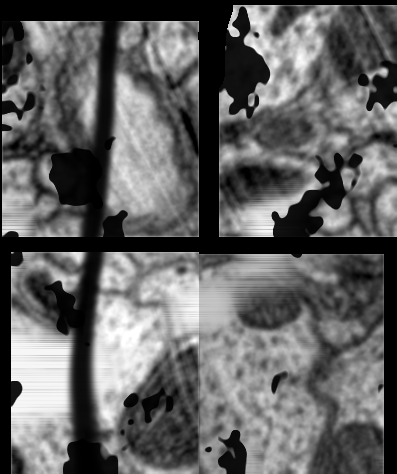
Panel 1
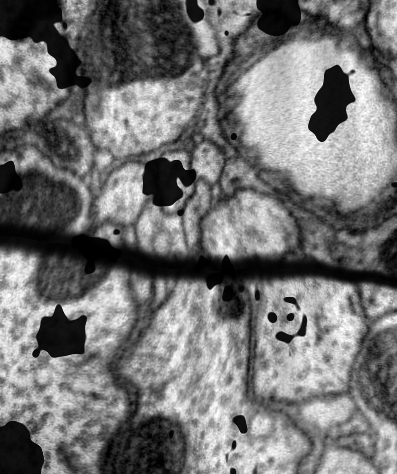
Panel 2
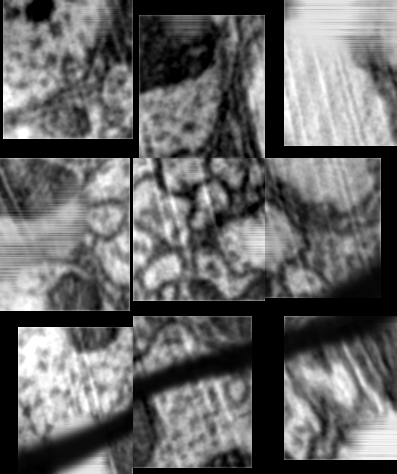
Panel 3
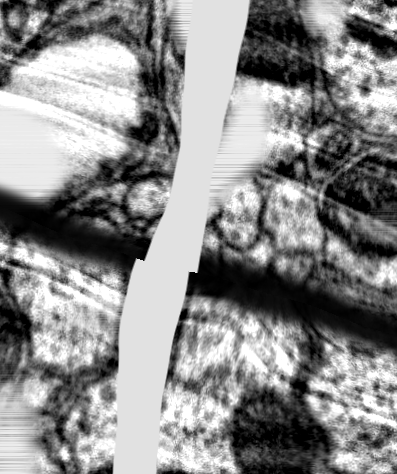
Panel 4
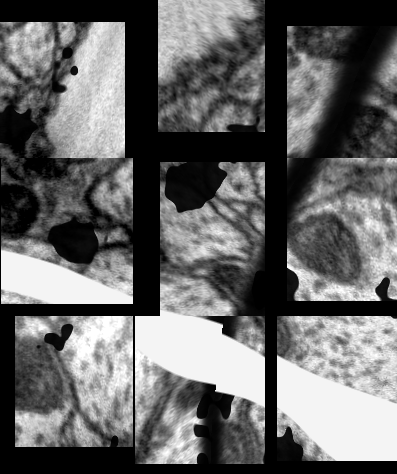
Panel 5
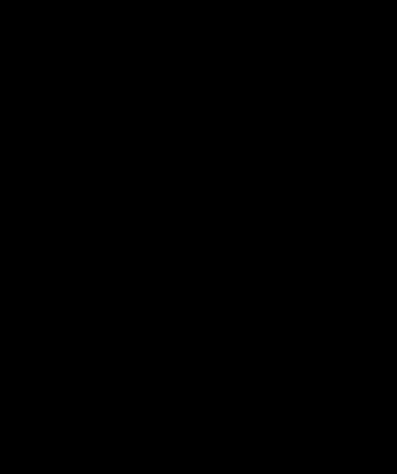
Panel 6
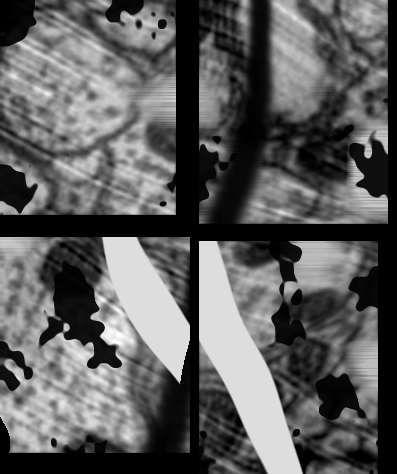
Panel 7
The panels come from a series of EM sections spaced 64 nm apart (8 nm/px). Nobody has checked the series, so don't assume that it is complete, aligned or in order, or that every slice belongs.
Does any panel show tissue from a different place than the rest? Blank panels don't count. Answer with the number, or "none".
none

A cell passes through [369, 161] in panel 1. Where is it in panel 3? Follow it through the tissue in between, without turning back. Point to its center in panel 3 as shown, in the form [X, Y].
[116, 177]

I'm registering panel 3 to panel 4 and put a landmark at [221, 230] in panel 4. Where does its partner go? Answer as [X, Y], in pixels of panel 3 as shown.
[198, 184]

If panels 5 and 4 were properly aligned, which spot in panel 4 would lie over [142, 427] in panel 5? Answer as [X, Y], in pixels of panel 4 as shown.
[113, 321]

